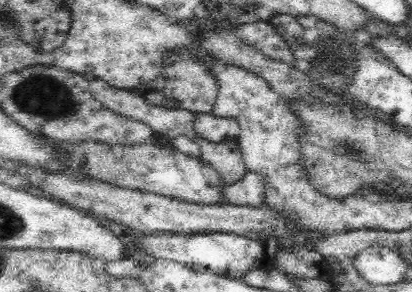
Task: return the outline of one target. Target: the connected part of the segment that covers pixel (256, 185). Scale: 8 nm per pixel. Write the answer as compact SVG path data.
M249 173L235 184L224 186L224 196L231 205L263 206L265 202L265 185L259 173Z

